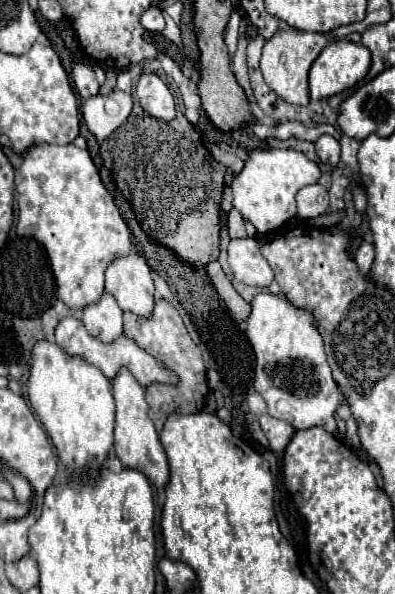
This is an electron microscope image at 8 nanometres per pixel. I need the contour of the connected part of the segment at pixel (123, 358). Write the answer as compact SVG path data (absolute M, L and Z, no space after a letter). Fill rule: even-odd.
M65 317L65 319L59 321L59 325L57 325L57 329L55 329L55 337L57 337L57 343L59 343L67 353L71 353L71 355L83 355L89 363L93 363L95 367L99 367L99 369L103 371L103 375L109 377L109 379L113 379L113 377L117 375L119 367L125 365L125 367L137 377L137 381L139 381L143 387L149 385L149 383L153 383L153 381L159 381L159 383L175 383L175 381L177 381L171 371L161 369L159 363L157 363L147 351L143 351L133 339L129 339L127 335L117 337L113 343L103 343L101 339L89 335L89 331L85 331L85 325L83 325L79 319L75 319L75 317Z

